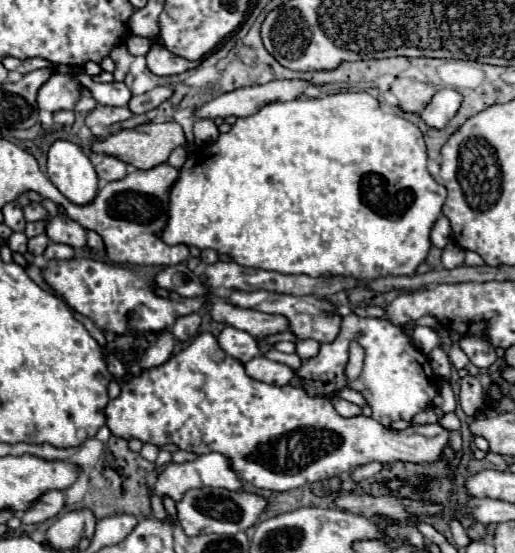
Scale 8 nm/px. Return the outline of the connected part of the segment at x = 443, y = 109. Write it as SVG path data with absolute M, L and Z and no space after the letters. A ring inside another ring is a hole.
M443 88L433 96L433 100L421 112L421 118L433 128L445 128L449 120L457 114L461 104L463 104L463 96L457 90Z

